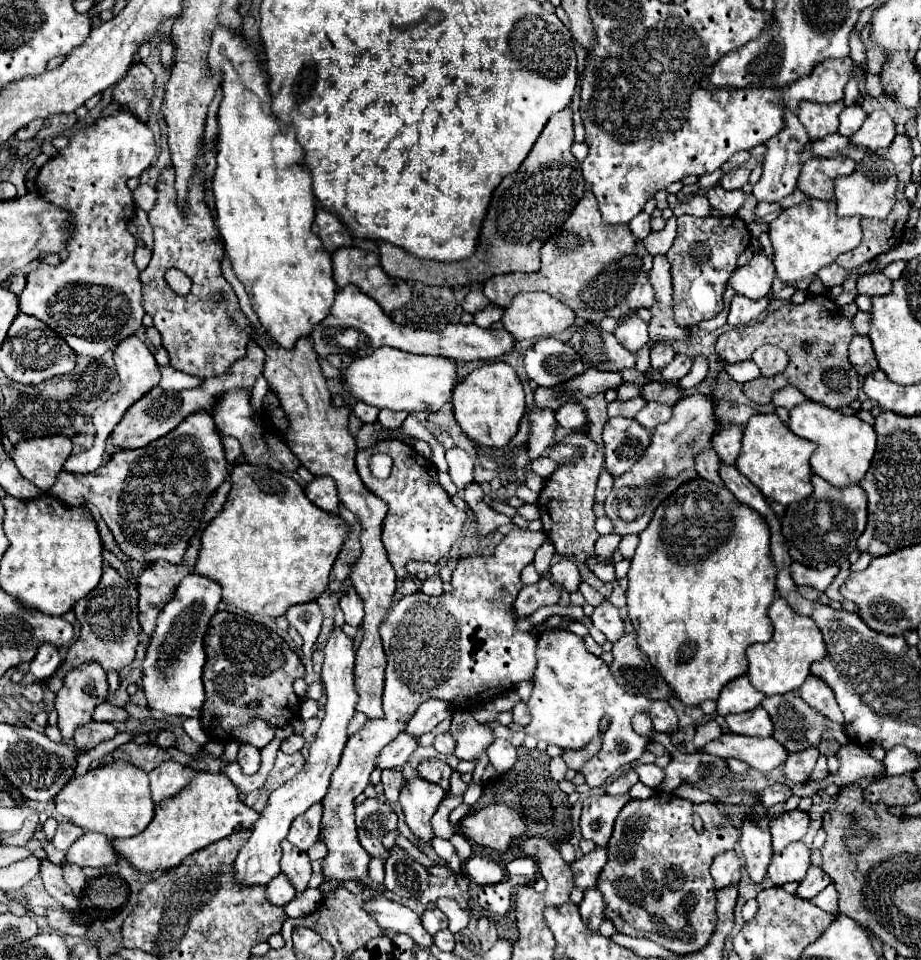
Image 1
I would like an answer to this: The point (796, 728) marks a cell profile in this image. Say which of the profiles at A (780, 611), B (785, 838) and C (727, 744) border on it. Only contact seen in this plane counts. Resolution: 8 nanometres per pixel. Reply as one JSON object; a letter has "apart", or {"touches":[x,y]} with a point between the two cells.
{"A":{"touches":[781,694]},"B":"apart","C":{"touches":[781,744]}}

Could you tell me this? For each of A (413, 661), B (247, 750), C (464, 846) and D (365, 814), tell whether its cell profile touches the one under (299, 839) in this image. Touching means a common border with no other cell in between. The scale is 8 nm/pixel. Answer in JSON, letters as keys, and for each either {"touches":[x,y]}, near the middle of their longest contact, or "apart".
{"A":{"touches":[321,817]},"B":"apart","C":"apart","D":"apart"}

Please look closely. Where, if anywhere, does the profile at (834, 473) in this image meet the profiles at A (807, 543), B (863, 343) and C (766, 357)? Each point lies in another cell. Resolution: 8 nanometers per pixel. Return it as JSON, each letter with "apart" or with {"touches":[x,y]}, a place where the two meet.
{"A":{"touches":[833,484]},"B":"apart","C":"apart"}

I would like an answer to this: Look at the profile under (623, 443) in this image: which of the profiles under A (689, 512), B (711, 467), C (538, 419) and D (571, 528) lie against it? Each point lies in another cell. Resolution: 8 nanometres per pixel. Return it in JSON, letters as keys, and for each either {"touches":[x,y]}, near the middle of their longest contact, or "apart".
{"A":"apart","B":"apart","C":"apart","D":{"touches":[604,456]}}

